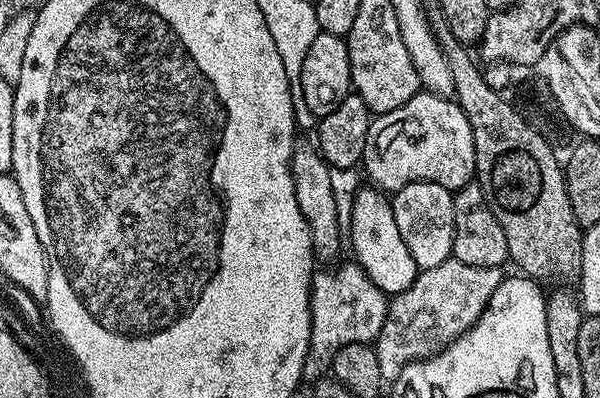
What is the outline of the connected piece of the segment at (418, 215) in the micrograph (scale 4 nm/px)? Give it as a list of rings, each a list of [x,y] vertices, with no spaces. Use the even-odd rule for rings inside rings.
[[[413,182],[390,197],[393,218],[397,218],[397,230],[413,254],[416,269],[441,266],[452,259],[453,234],[455,233],[455,197],[452,189],[437,182]]]

